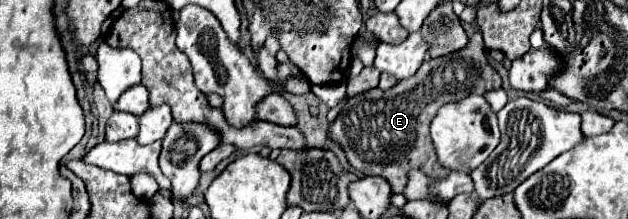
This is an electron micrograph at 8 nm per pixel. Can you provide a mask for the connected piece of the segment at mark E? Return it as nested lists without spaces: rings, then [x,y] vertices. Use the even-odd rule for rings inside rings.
[[[476,31],[464,51],[424,61],[410,79],[398,81],[392,89],[370,89],[366,93],[348,97],[338,117],[330,123],[328,139],[342,147],[348,163],[354,169],[364,175],[378,175],[390,183],[392,193],[402,193],[406,173],[412,167],[436,177],[450,173],[450,169],[438,163],[432,139],[428,135],[428,123],[432,121],[432,115],[436,115],[444,103],[462,99],[470,93],[484,95],[486,91],[498,89],[500,85],[502,79],[488,63],[482,35]]]

